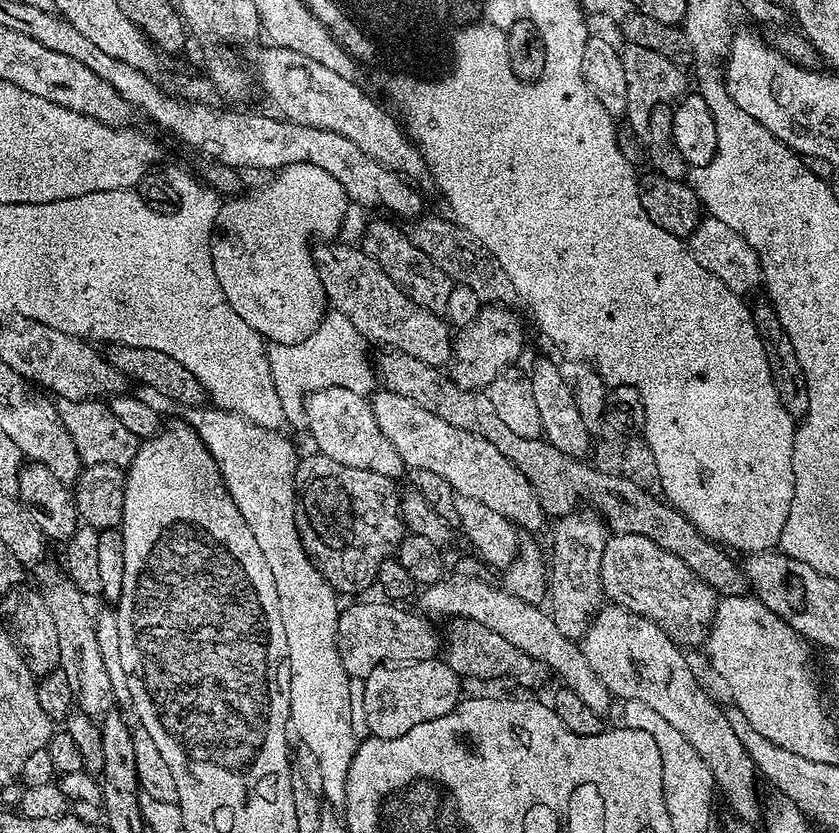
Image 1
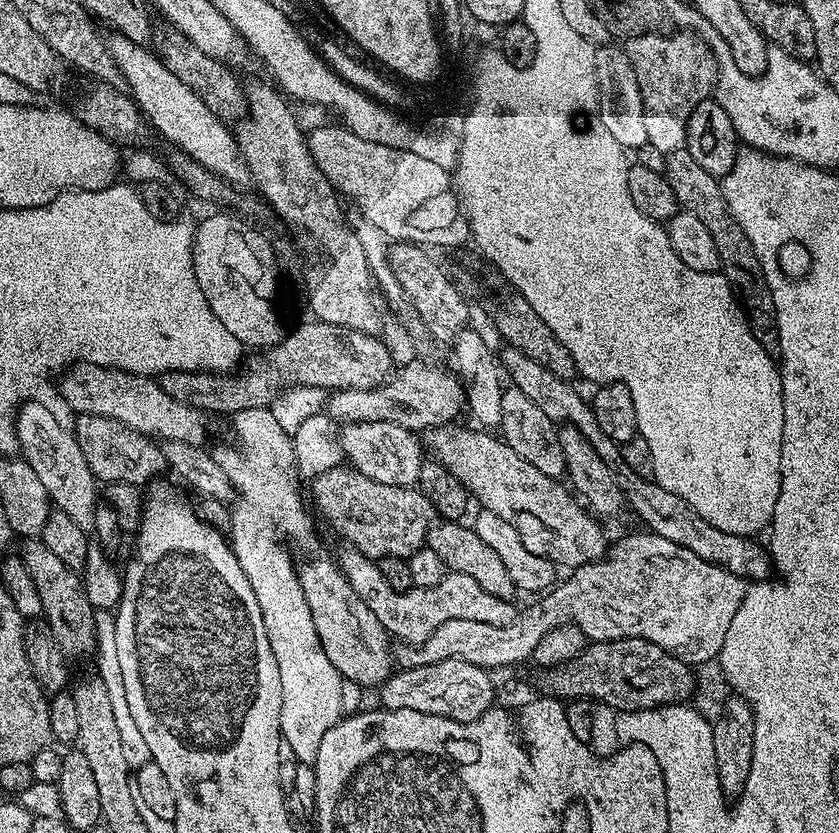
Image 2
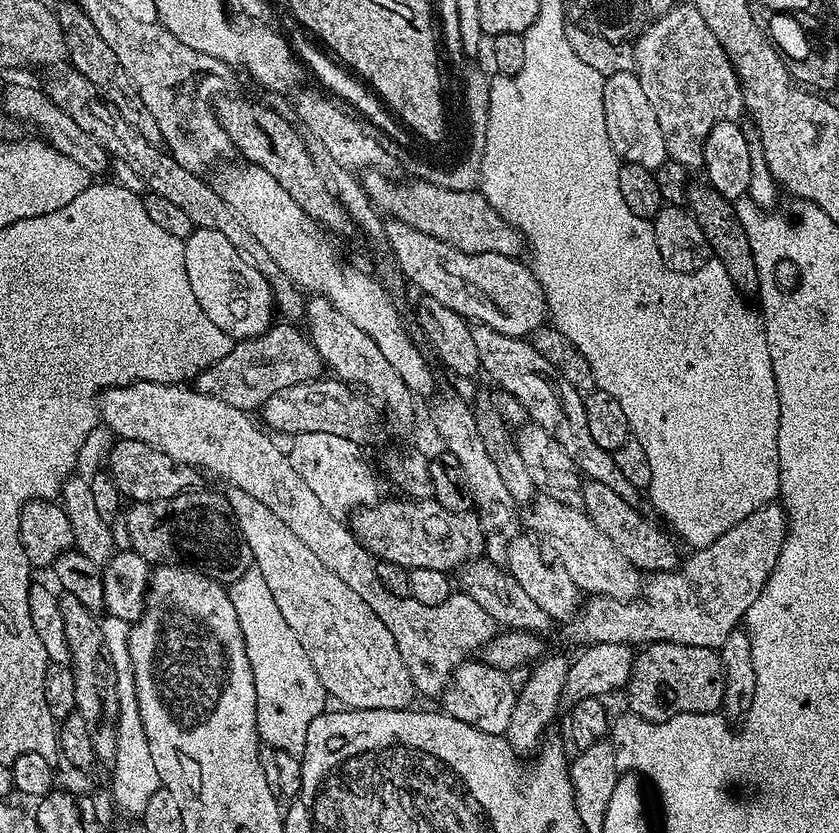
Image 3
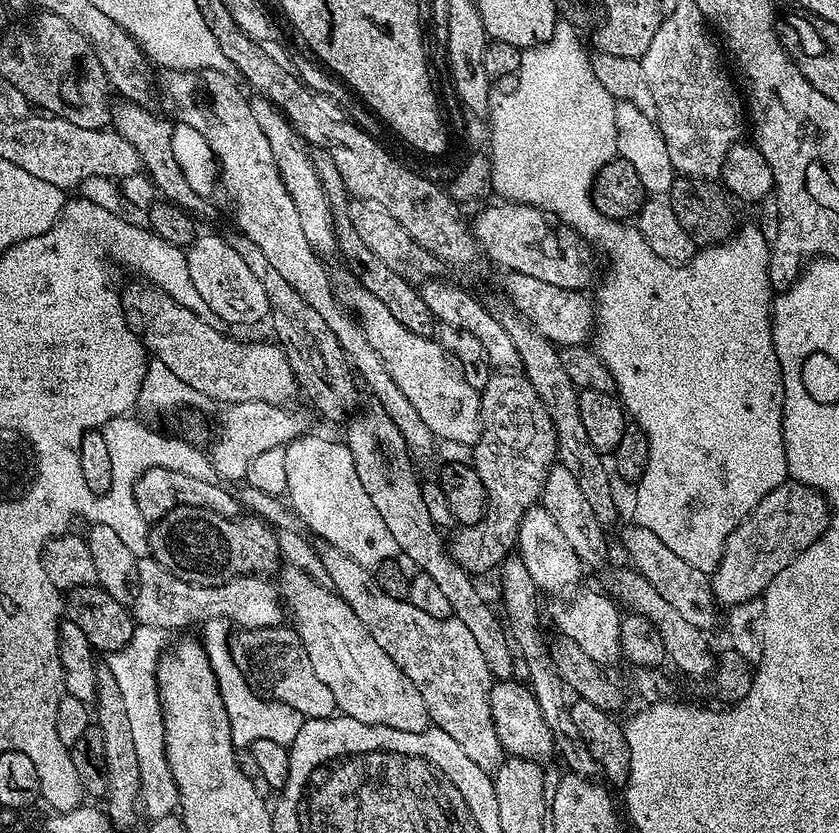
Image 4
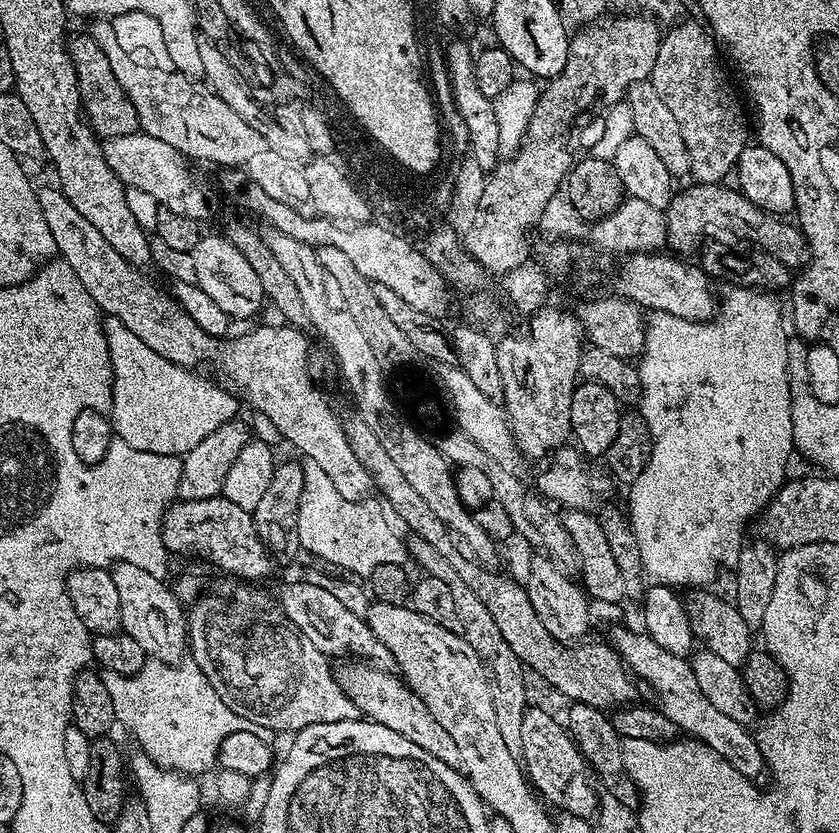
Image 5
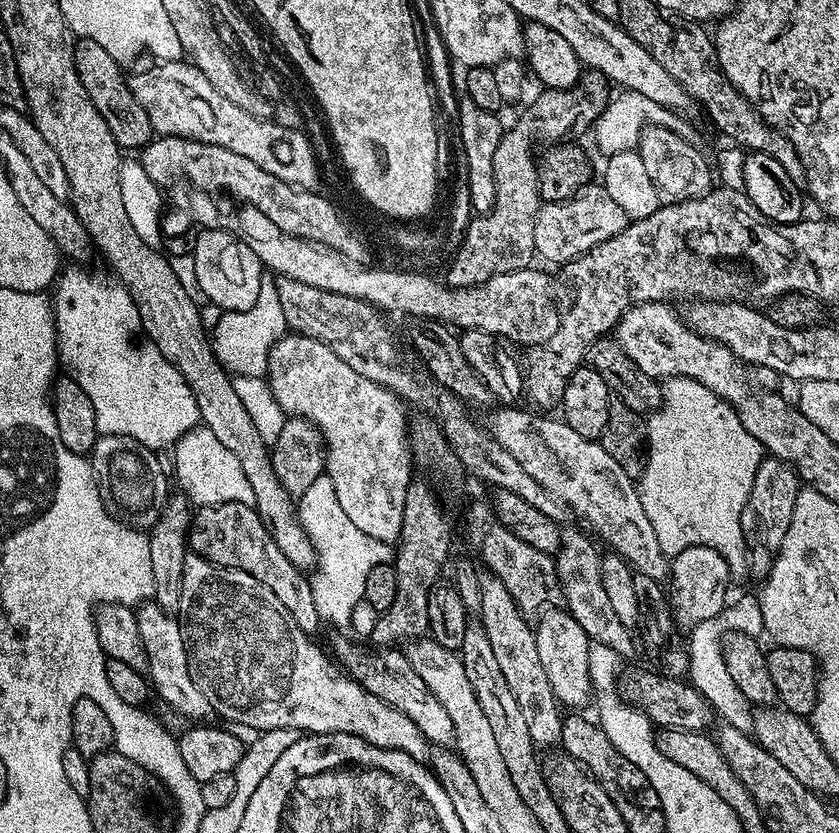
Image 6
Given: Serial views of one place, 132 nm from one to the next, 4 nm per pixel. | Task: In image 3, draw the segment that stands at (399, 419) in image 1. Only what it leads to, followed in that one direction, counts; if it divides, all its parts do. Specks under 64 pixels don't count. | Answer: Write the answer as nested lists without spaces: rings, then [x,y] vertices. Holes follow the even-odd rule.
[[[541,495],[531,505],[530,511],[532,524],[536,527],[535,535],[548,543],[547,551],[557,556],[555,559],[559,567],[565,568],[570,578],[574,578],[581,593],[608,596],[612,600],[635,600],[641,595],[640,569],[633,566],[630,558],[626,558],[626,554],[622,554],[622,550],[618,550],[618,546],[614,546],[614,542],[610,542],[610,538],[606,538],[606,534],[602,534],[594,522],[590,522],[583,510],[558,502],[552,496]]]

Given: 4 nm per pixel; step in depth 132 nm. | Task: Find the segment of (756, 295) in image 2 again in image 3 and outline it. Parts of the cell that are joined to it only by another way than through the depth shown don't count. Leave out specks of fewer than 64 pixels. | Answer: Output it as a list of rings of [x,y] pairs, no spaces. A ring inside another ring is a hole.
[[[701,182],[689,186],[686,207],[698,222],[698,226],[702,226],[702,234],[706,234],[711,255],[718,262],[722,262],[722,266],[726,266],[726,274],[730,274],[734,286],[742,293],[755,293],[760,286],[756,259],[752,253],[750,238],[746,238],[746,230],[740,219],[736,217],[733,201],[718,194],[718,190],[714,190],[711,184]]]

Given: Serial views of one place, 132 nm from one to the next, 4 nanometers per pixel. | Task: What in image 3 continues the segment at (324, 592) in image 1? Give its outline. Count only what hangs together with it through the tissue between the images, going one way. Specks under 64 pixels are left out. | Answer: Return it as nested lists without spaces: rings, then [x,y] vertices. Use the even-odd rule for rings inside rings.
[[[253,567],[238,582],[230,585],[235,593],[236,613],[244,631],[244,645],[249,652],[256,683],[256,729],[261,741],[272,750],[300,756],[306,746],[306,730],[310,722],[326,711],[326,693],[310,658],[304,653],[298,634],[290,630],[286,618],[274,602],[266,578]]]

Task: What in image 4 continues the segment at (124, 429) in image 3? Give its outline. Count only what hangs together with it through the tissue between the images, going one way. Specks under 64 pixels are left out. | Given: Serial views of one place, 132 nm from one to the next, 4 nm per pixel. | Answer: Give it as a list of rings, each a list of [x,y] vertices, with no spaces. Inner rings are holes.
[[[324,546],[319,549],[319,554],[328,575],[327,583],[348,603],[350,610],[358,614],[358,622],[362,622],[362,626],[370,630],[374,642],[378,642],[378,646],[382,646],[382,650],[386,650],[390,658],[394,658],[394,662],[404,671],[406,678],[410,678],[410,682],[418,686],[418,694],[422,694],[422,702],[426,702],[429,721],[446,734],[450,734],[450,738],[454,738],[454,742],[458,742],[458,746],[462,746],[462,750],[466,750],[466,754],[474,762],[478,762],[478,766],[485,770],[499,768],[500,763],[506,758],[506,753],[498,740],[498,730],[492,717],[490,697],[494,677],[486,658],[483,657],[481,647],[474,640],[474,634],[470,634],[470,630],[461,620],[430,618],[430,614],[418,610],[418,606],[414,606],[409,600],[395,600],[390,598],[390,594],[382,594],[375,575],[358,562],[354,562],[354,558],[342,554],[342,550]]]

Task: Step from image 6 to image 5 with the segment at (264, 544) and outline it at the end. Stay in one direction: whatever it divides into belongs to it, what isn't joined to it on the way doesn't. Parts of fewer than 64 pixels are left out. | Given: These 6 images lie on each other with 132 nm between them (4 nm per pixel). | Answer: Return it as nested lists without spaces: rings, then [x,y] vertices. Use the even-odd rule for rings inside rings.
[[[223,494],[201,500],[177,499],[165,510],[160,529],[162,542],[168,547],[169,553],[189,552],[190,555],[197,556],[198,559],[205,560],[206,563],[213,564],[224,572],[229,572],[232,575],[229,577],[241,578],[246,582],[262,582],[258,580],[266,579],[271,574],[272,568],[274,569],[272,555],[260,540],[251,512],[242,510],[242,506],[234,506],[234,502],[230,502]]]

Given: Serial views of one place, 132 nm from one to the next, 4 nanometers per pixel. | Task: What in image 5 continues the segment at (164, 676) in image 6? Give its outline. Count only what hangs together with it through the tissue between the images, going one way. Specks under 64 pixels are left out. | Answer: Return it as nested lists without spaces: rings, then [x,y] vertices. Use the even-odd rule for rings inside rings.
[[[119,560],[110,568],[114,587],[118,589],[121,629],[138,646],[142,646],[145,657],[162,664],[176,664],[179,656],[188,648],[188,617],[185,605],[176,597],[164,580],[154,578],[142,566],[134,566],[129,560]]]

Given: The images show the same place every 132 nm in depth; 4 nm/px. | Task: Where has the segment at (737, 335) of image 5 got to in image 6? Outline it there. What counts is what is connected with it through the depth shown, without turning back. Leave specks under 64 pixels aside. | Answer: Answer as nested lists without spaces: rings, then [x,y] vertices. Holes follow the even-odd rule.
[[[685,376],[663,381],[660,407],[646,420],[646,459],[644,472],[638,478],[638,491],[642,510],[646,510],[646,518],[650,518],[650,526],[654,526],[658,546],[664,553],[671,558],[690,546],[708,546],[726,560],[733,581],[747,577],[748,552],[739,519],[765,455],[758,438],[742,426],[739,414],[726,401],[706,390],[706,386]]]

